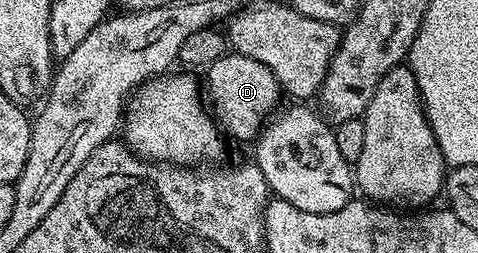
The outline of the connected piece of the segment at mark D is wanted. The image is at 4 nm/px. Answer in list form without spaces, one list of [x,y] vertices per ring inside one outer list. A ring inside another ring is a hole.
[[[236,51],[212,62],[205,69],[204,76],[204,92],[215,121],[227,137],[235,136],[238,140],[253,141],[262,131],[263,125],[275,115],[279,107],[278,99],[284,96],[278,80],[272,70],[264,66],[264,62],[256,62],[256,58],[242,56]]]

